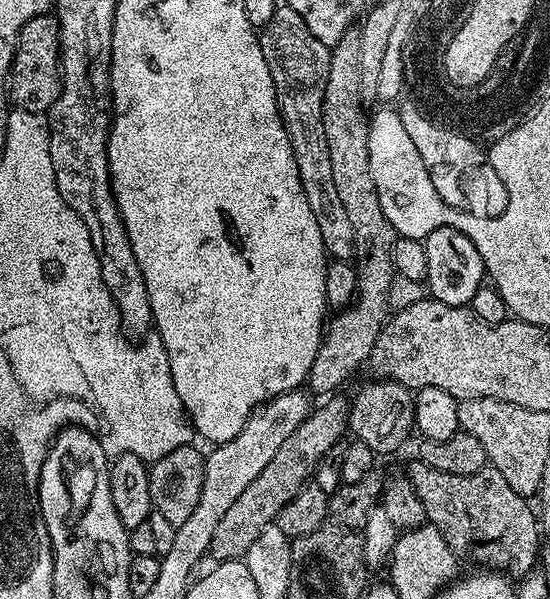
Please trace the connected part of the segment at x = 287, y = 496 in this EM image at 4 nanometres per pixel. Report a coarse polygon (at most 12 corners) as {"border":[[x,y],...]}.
{"border":[[329,397],[283,441],[211,537],[240,560],[349,431]]}

